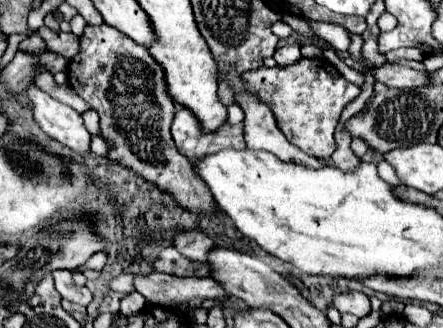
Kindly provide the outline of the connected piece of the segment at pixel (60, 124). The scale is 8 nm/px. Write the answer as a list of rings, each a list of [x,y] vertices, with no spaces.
[[[35,84],[27,88],[27,96],[33,102],[35,122],[47,136],[65,144],[77,154],[91,152],[91,134],[87,132],[83,118],[73,108],[67,108],[65,104],[43,94],[43,90],[39,90]]]

